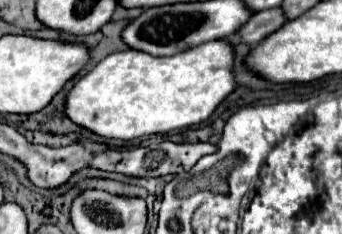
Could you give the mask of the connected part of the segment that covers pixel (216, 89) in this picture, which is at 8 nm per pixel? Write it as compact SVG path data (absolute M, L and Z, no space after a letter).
M204 42L192 50L184 50L166 58L152 58L150 54L140 54L138 50L124 50L106 56L94 68L78 78L70 88L64 102L64 114L78 126L112 140L134 140L148 134L164 134L170 130L190 128L200 122L206 122L216 106L236 88L232 78L234 64L234 46L228 42Z

